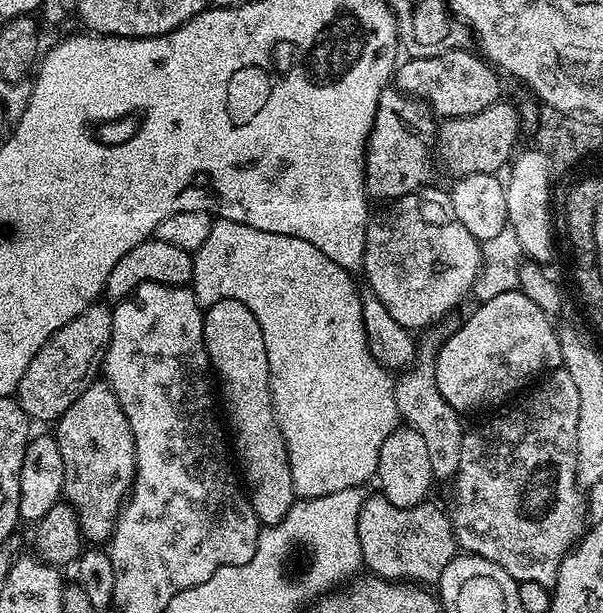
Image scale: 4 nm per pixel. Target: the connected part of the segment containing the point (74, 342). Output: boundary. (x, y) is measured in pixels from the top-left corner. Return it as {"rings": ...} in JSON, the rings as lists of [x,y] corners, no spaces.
{"rings":[[[96,302],[85,309],[81,315],[73,319],[72,322],[66,323],[60,328],[37,351],[35,358],[28,364],[27,370],[23,378],[18,383],[18,391],[16,399],[18,404],[26,412],[33,421],[50,422],[57,421],[62,414],[68,410],[69,406],[75,402],[76,398],[84,392],[84,390],[93,383],[94,374],[99,373],[101,364],[105,359],[105,353],[111,340],[111,314],[112,310],[102,305],[102,302]]]}

